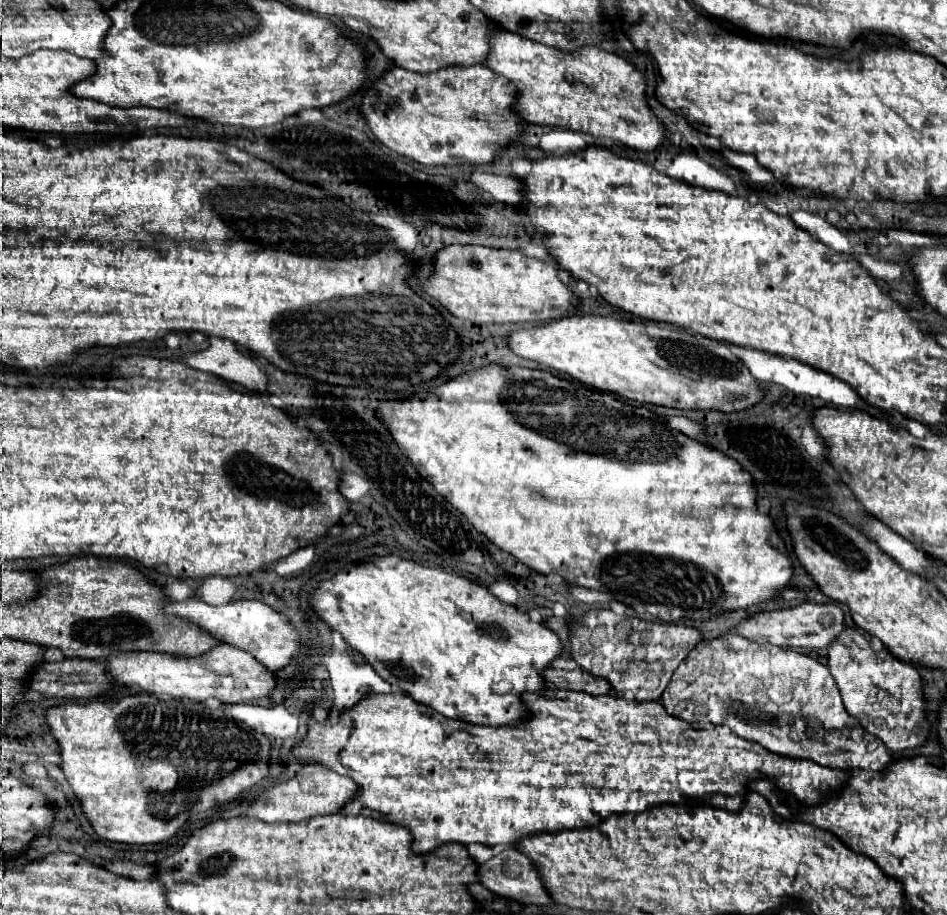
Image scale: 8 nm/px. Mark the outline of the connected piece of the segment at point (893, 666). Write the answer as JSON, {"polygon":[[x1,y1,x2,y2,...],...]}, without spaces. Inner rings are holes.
{"polygon":[[845,626,839,638,829,644,827,660,839,684,845,708,863,724,867,722,867,730,879,736,891,752,915,748,925,742,929,724,925,722,921,676,915,666,895,658,889,650,873,652,865,636,851,626]]}

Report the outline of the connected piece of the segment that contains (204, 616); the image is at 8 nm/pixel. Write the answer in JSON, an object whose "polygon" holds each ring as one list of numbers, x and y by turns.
{"polygon":[[187,598,187,600,171,600,165,602,163,614,181,616,193,624,197,624,201,630,205,630,211,638,217,642,229,644,233,648,241,648,249,652,255,660,259,660,269,670,279,670,287,666,293,658,293,654,299,650,299,634,289,622,283,622,283,618,267,604,259,600,233,600,229,604,211,606,199,598]]}

